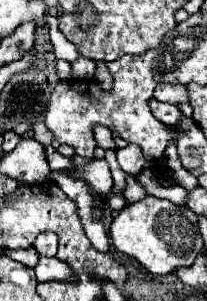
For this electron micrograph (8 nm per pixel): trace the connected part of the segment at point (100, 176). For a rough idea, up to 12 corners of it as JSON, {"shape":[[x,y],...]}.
{"shape":[[105,158],[75,168],[71,176],[87,182],[95,194],[109,194],[113,186]]}

